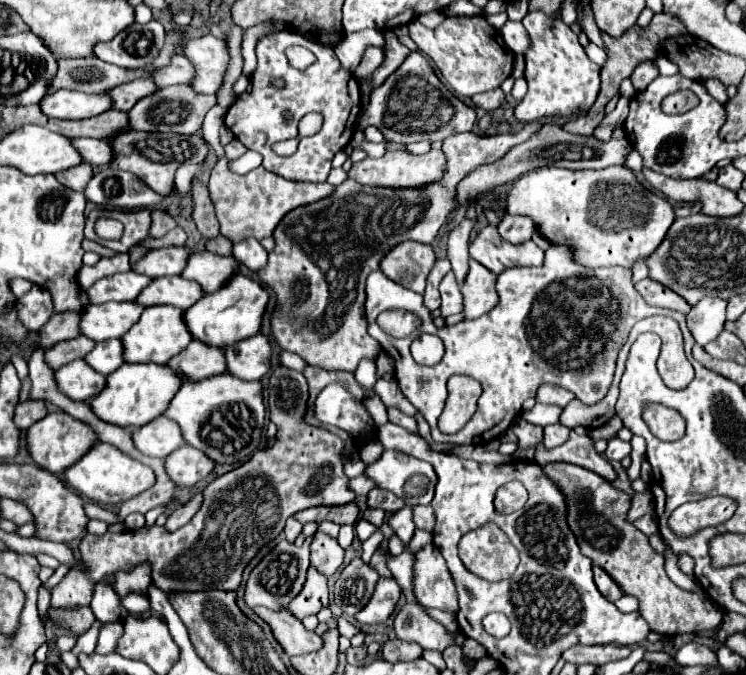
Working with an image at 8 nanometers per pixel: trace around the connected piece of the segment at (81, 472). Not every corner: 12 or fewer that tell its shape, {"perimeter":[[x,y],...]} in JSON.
{"perimeter":[[98,442],[64,470],[82,498],[120,504],[150,488],[154,472]]}

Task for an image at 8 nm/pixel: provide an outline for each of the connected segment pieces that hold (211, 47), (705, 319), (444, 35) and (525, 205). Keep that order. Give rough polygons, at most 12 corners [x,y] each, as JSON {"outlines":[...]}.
{"outlines":[[[208,34],[186,40],[194,62],[190,88],[214,94],[228,62],[224,40]],[[702,298],[686,314],[696,344],[706,346],[724,330],[722,298]],[[448,16],[410,38],[457,95],[494,90],[514,52],[480,16]],[[626,166],[542,168],[508,194],[586,268],[634,266],[674,206]]]}

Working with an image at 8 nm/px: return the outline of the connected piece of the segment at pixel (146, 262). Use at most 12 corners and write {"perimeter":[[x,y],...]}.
{"perimeter":[[150,250],[130,268],[150,278],[178,276],[190,250]]}

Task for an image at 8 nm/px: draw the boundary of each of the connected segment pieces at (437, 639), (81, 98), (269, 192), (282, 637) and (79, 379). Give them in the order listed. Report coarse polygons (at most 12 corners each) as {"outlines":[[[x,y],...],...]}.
{"outlines":[[[406,604],[394,618],[400,640],[442,652],[456,644],[418,604]],[[56,90],[42,98],[48,118],[80,120],[110,108],[106,94]],[[262,166],[212,168],[208,190],[232,244],[270,238],[286,212],[332,194]],[[290,610],[254,612],[272,628],[288,656],[322,646]],[[82,360],[54,372],[62,394],[88,402],[106,384]]]}

